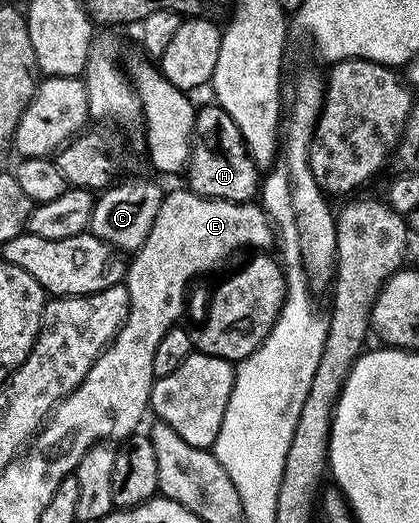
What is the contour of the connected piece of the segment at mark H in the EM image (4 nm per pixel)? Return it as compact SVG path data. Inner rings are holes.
M210 103L197 114L197 136L193 159L187 170L188 177L188 188L212 201L230 201L244 205L256 202L262 192L263 173L249 154L249 144L241 134L241 128L216 103Z

